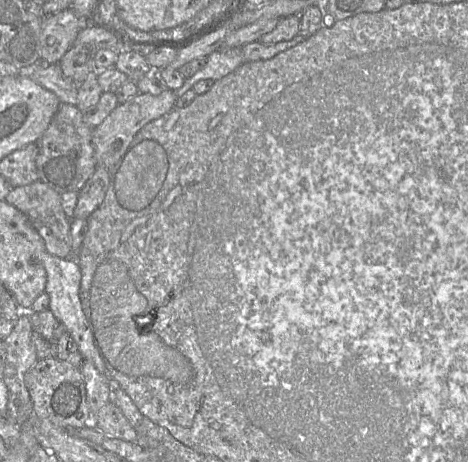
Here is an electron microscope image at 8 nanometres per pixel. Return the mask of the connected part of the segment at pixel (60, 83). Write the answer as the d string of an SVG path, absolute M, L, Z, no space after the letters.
M38 59L35 63L29 66L19 68L19 74L30 77L37 84L53 92L58 97L61 103L72 105L77 104L77 94L79 85L63 74L58 63L50 64L48 62Z

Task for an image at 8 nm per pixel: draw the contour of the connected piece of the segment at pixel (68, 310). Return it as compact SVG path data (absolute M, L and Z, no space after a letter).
M43 251L40 254L34 254L31 262L42 265L46 271L47 280L44 292L49 296L49 309L53 315L65 326L66 332L77 344L83 359L92 362L99 372L106 374L106 366L99 355L92 331L82 309L79 296L81 270L77 261L59 258L47 251Z

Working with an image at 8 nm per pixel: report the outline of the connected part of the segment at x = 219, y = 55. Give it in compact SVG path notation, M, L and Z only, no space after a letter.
M220 48L207 56L207 62L203 69L196 72L192 77L185 79L181 88L174 92L177 98L180 98L193 88L198 81L204 79L212 79L214 81L222 79L244 63L246 62L241 48Z

